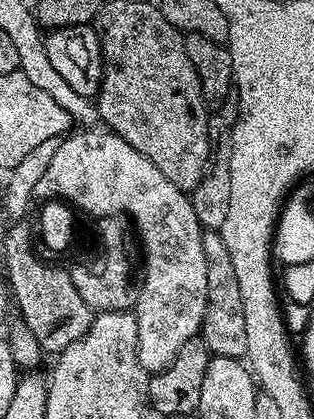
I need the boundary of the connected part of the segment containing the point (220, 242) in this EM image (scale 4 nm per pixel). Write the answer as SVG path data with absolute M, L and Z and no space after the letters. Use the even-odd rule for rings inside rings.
M206 230L202 235L202 243L208 264L208 300L200 337L213 357L245 359L248 335L244 324L244 304L240 301L240 283L236 280L236 271L232 269L232 258L228 256L228 248L219 231Z

